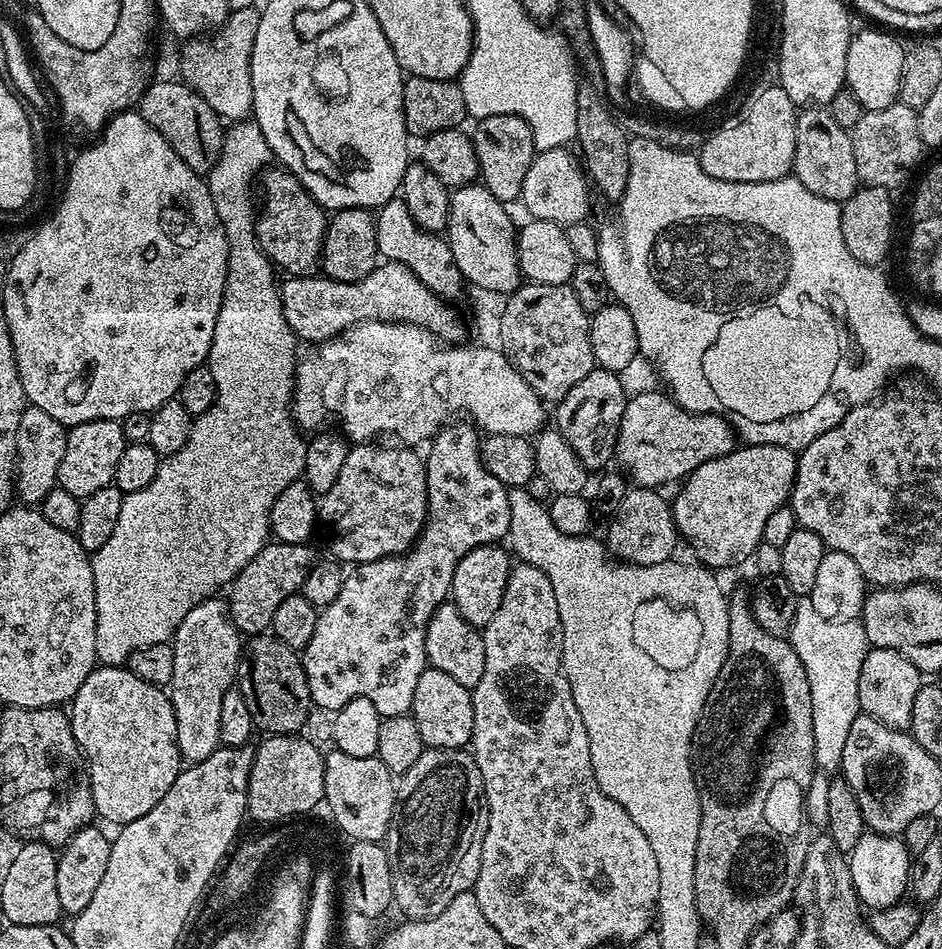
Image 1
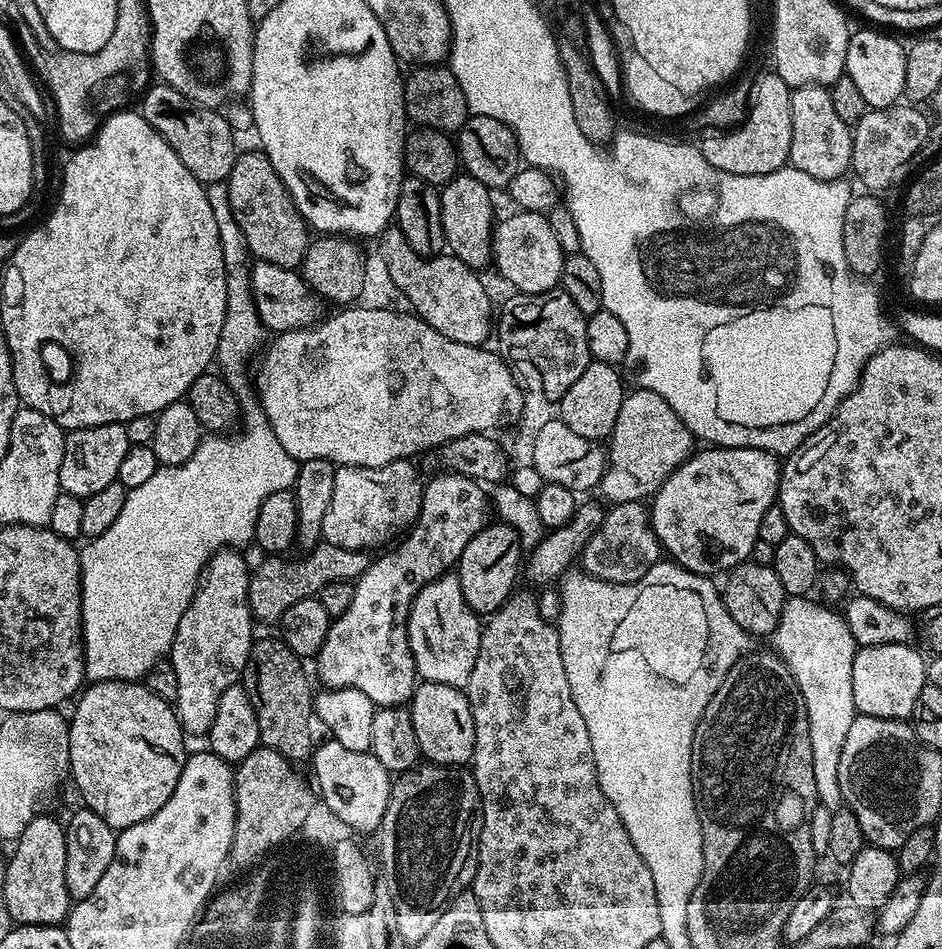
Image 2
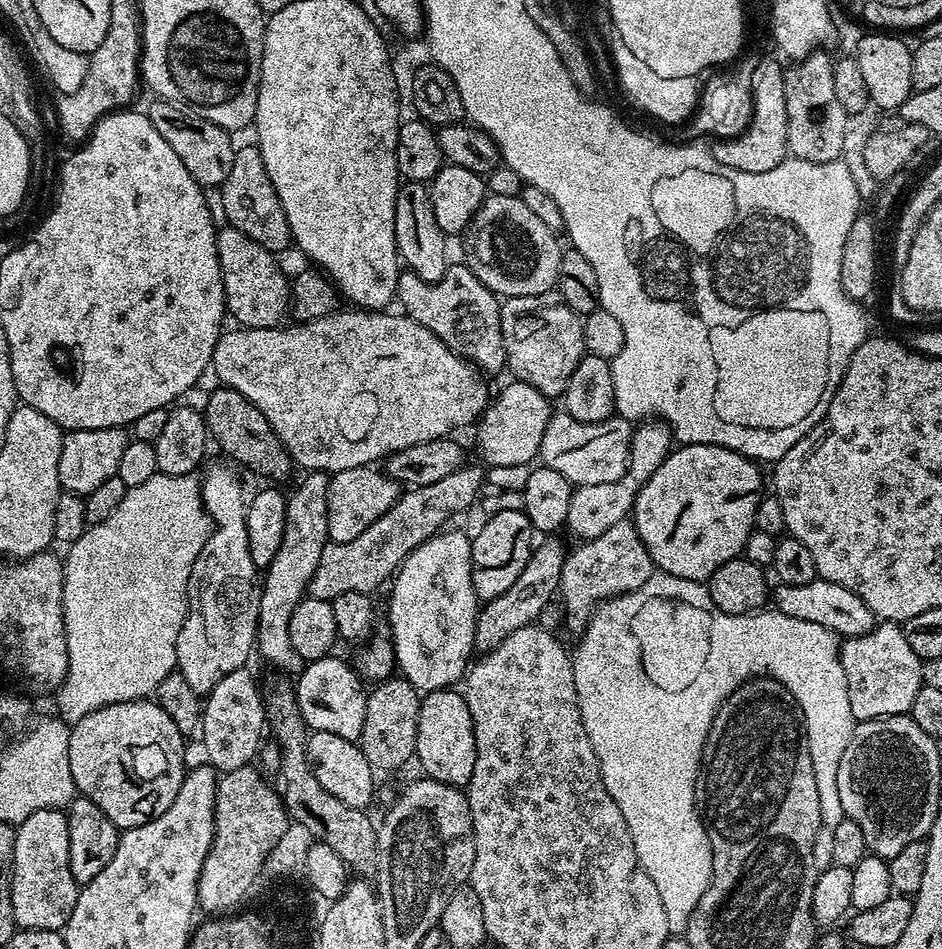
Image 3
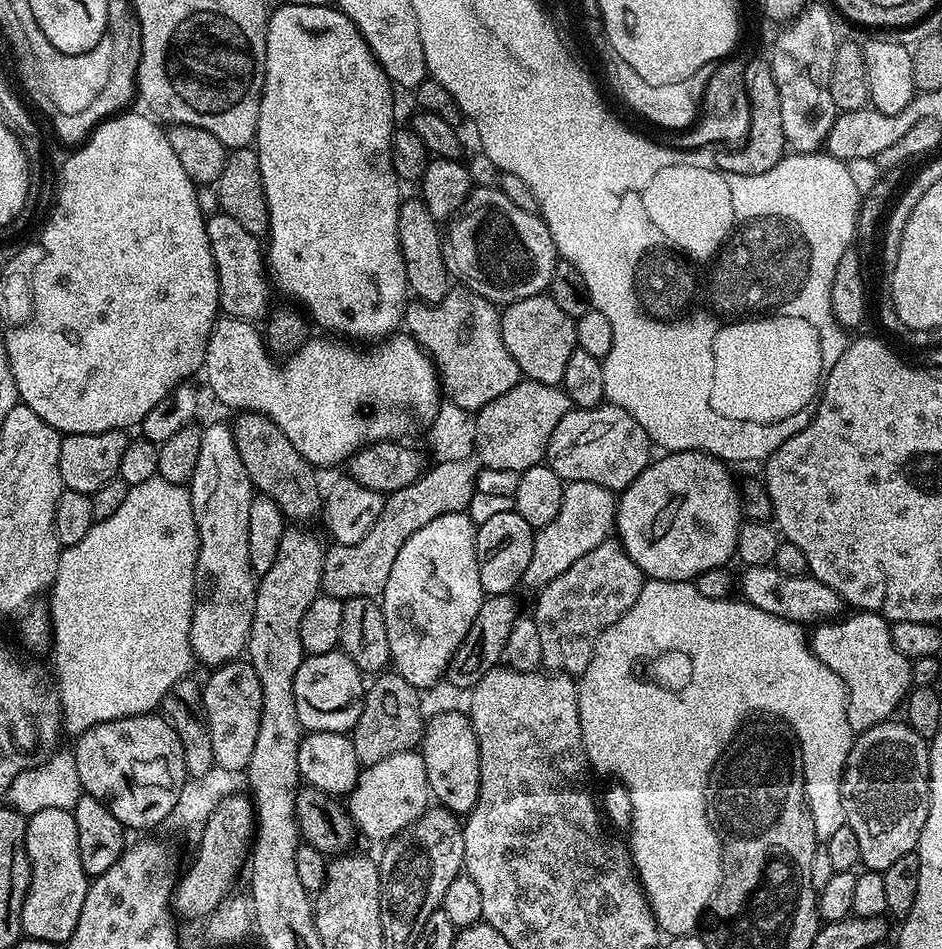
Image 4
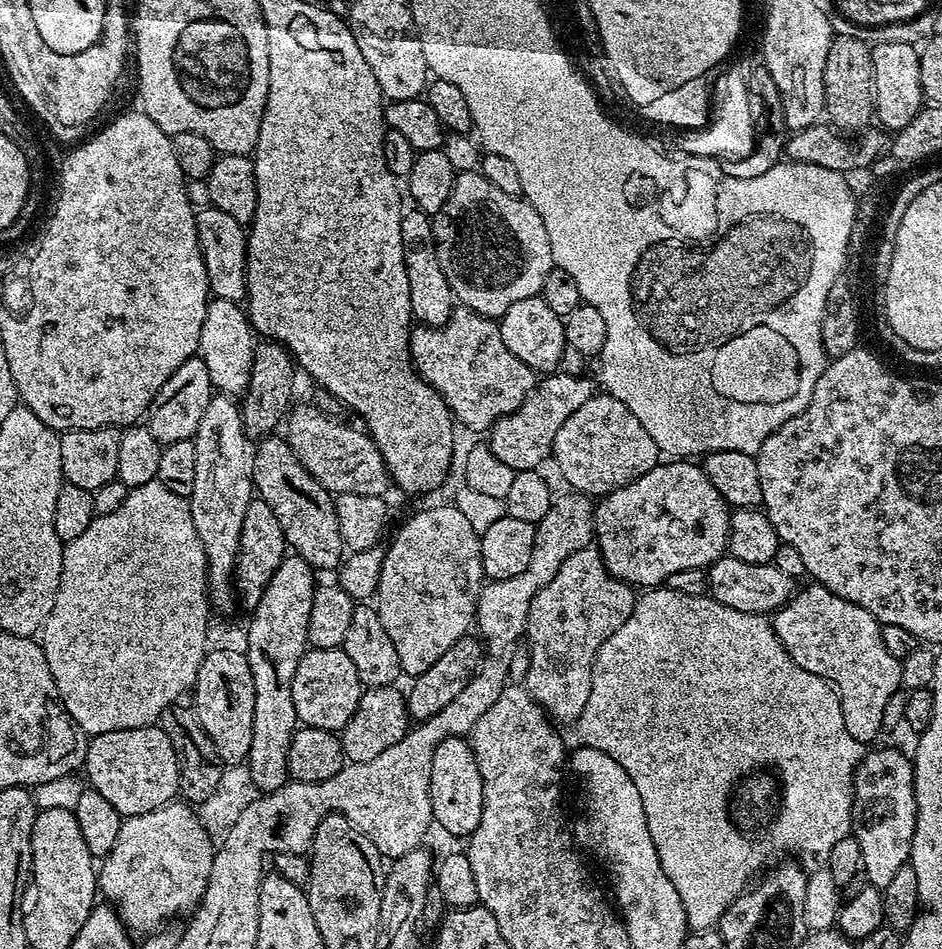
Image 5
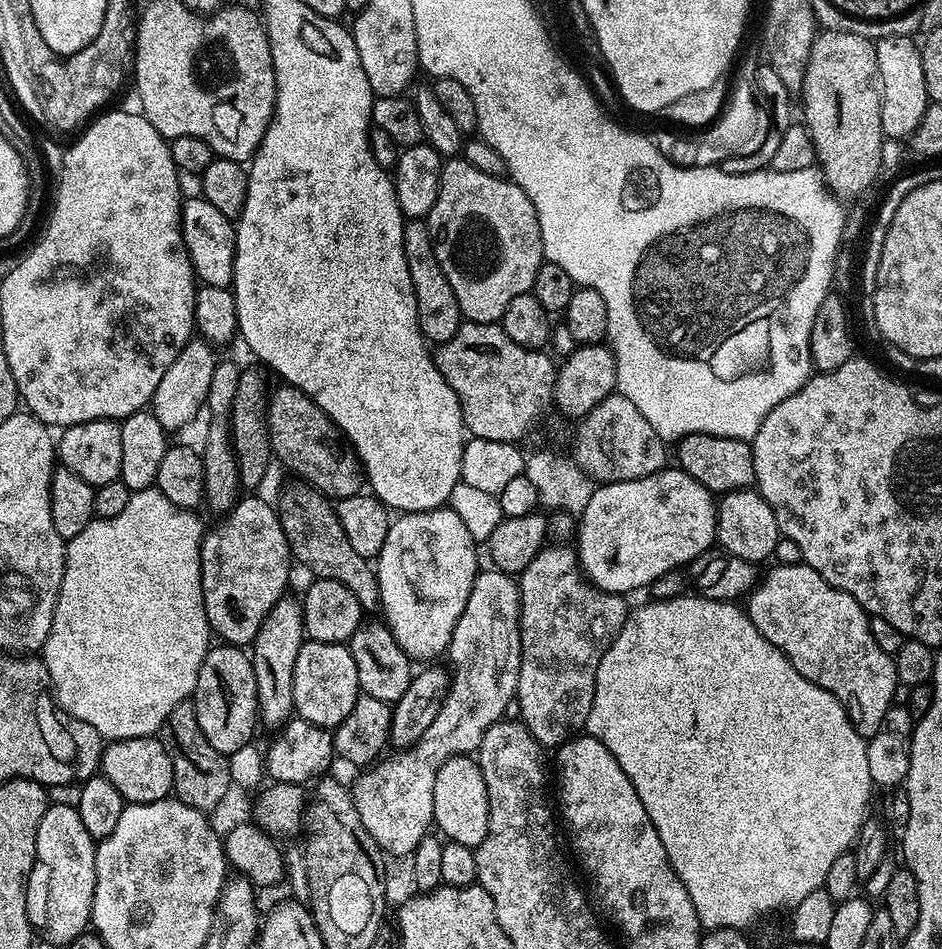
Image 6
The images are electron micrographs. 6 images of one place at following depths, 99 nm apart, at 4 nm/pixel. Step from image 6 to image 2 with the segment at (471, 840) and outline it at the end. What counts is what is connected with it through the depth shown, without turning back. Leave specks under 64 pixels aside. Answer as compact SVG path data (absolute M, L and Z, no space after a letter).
M429 680L417 683L412 691L410 711L414 738L418 738L421 757L430 764L464 766L471 761L474 746L474 714L467 691Z

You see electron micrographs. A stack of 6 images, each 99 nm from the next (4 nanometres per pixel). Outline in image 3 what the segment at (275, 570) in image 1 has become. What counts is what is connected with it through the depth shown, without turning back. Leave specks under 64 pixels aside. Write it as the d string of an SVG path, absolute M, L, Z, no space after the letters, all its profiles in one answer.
M465 466L454 470L454 474L446 474L446 478L442 478L442 482L434 482L430 486L408 488L401 491L400 497L396 499L396 504L390 506L390 510L386 514L382 514L382 518L378 518L370 526L366 526L366 530L362 530L362 534L358 534L358 538L354 538L350 542L338 542L337 544L329 542L324 547L322 558L318 562L318 570L314 570L314 578L310 578L308 583L307 595L314 599L332 601L334 598L338 598L338 594L350 594L351 592L372 594L375 593L375 588L382 587L384 583L385 587L395 577L400 563L419 544L426 542L431 536L435 536L437 532L441 531L447 525L444 523L455 512L464 512L472 503L474 505L477 503L478 497L481 495L480 484L483 485L484 483L485 473L481 469Z

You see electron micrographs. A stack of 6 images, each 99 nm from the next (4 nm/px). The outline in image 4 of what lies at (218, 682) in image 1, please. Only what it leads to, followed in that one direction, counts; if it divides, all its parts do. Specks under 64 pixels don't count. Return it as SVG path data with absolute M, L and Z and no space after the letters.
M212 424L202 431L202 450L198 450L198 466L190 481L192 494L192 521L200 535L200 553L196 563L196 605L192 607L192 625L190 626L190 646L197 661L208 664L209 669L229 664L247 649L250 626L254 622L254 602L258 577L250 566L250 502L254 489L242 458L234 446L234 434L225 424Z

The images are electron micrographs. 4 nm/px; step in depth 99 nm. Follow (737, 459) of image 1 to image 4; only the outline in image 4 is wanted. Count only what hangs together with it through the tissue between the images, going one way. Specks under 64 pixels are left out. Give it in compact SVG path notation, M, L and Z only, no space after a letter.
M670 452L661 455L661 457L661 460L659 458L653 459L648 468L642 470L642 474L638 474L638 478L634 478L634 482L630 482L630 486L619 493L616 502L614 532L621 546L626 550L626 554L630 554L630 558L634 558L634 566L638 566L638 570L642 570L647 579L687 580L692 582L706 570L725 567L729 563L727 560L731 561L735 557L738 530L742 523L742 492L738 484L732 481L731 474L728 473L729 465L723 460L709 456L706 452Z

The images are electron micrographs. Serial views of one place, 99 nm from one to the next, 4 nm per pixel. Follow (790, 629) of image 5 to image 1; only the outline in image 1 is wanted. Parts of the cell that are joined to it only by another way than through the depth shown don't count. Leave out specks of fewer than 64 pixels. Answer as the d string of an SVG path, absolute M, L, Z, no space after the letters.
M869 647L862 662L862 674L858 674L858 702L863 715L873 716L882 726L890 726L899 732L908 732L912 727L914 694L918 694L922 674L910 662L902 658L898 650Z

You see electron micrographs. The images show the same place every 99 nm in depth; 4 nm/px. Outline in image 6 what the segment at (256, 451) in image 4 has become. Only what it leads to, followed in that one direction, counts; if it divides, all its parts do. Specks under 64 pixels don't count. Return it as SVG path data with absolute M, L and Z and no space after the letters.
M311 486L299 487L286 493L280 504L278 503L282 530L288 539L293 561L299 567L301 564L302 567L309 568L315 578L342 582L358 598L365 613L379 613L380 587L375 567L369 561L363 560L354 551L354 546L350 546L350 538L346 538L346 530L342 530L342 522L333 501Z

